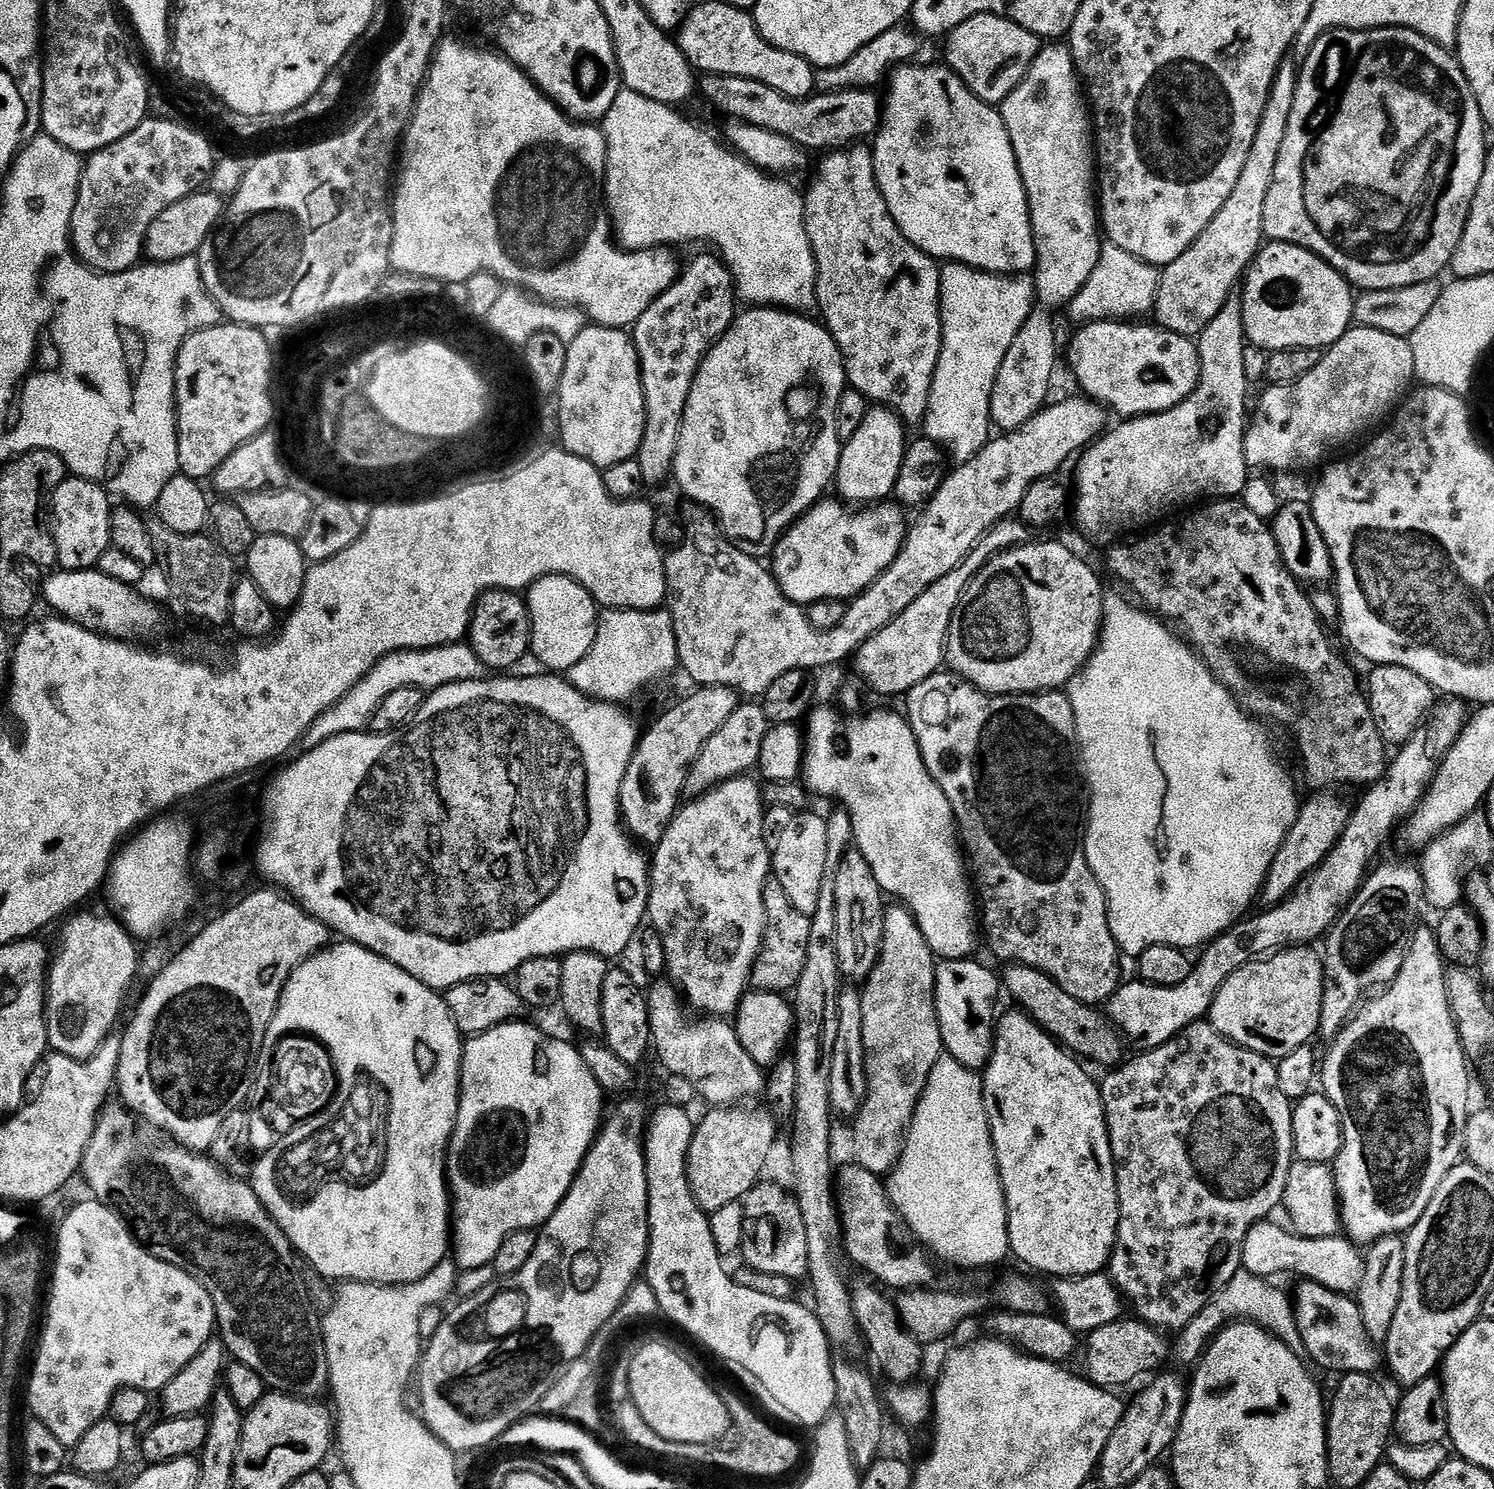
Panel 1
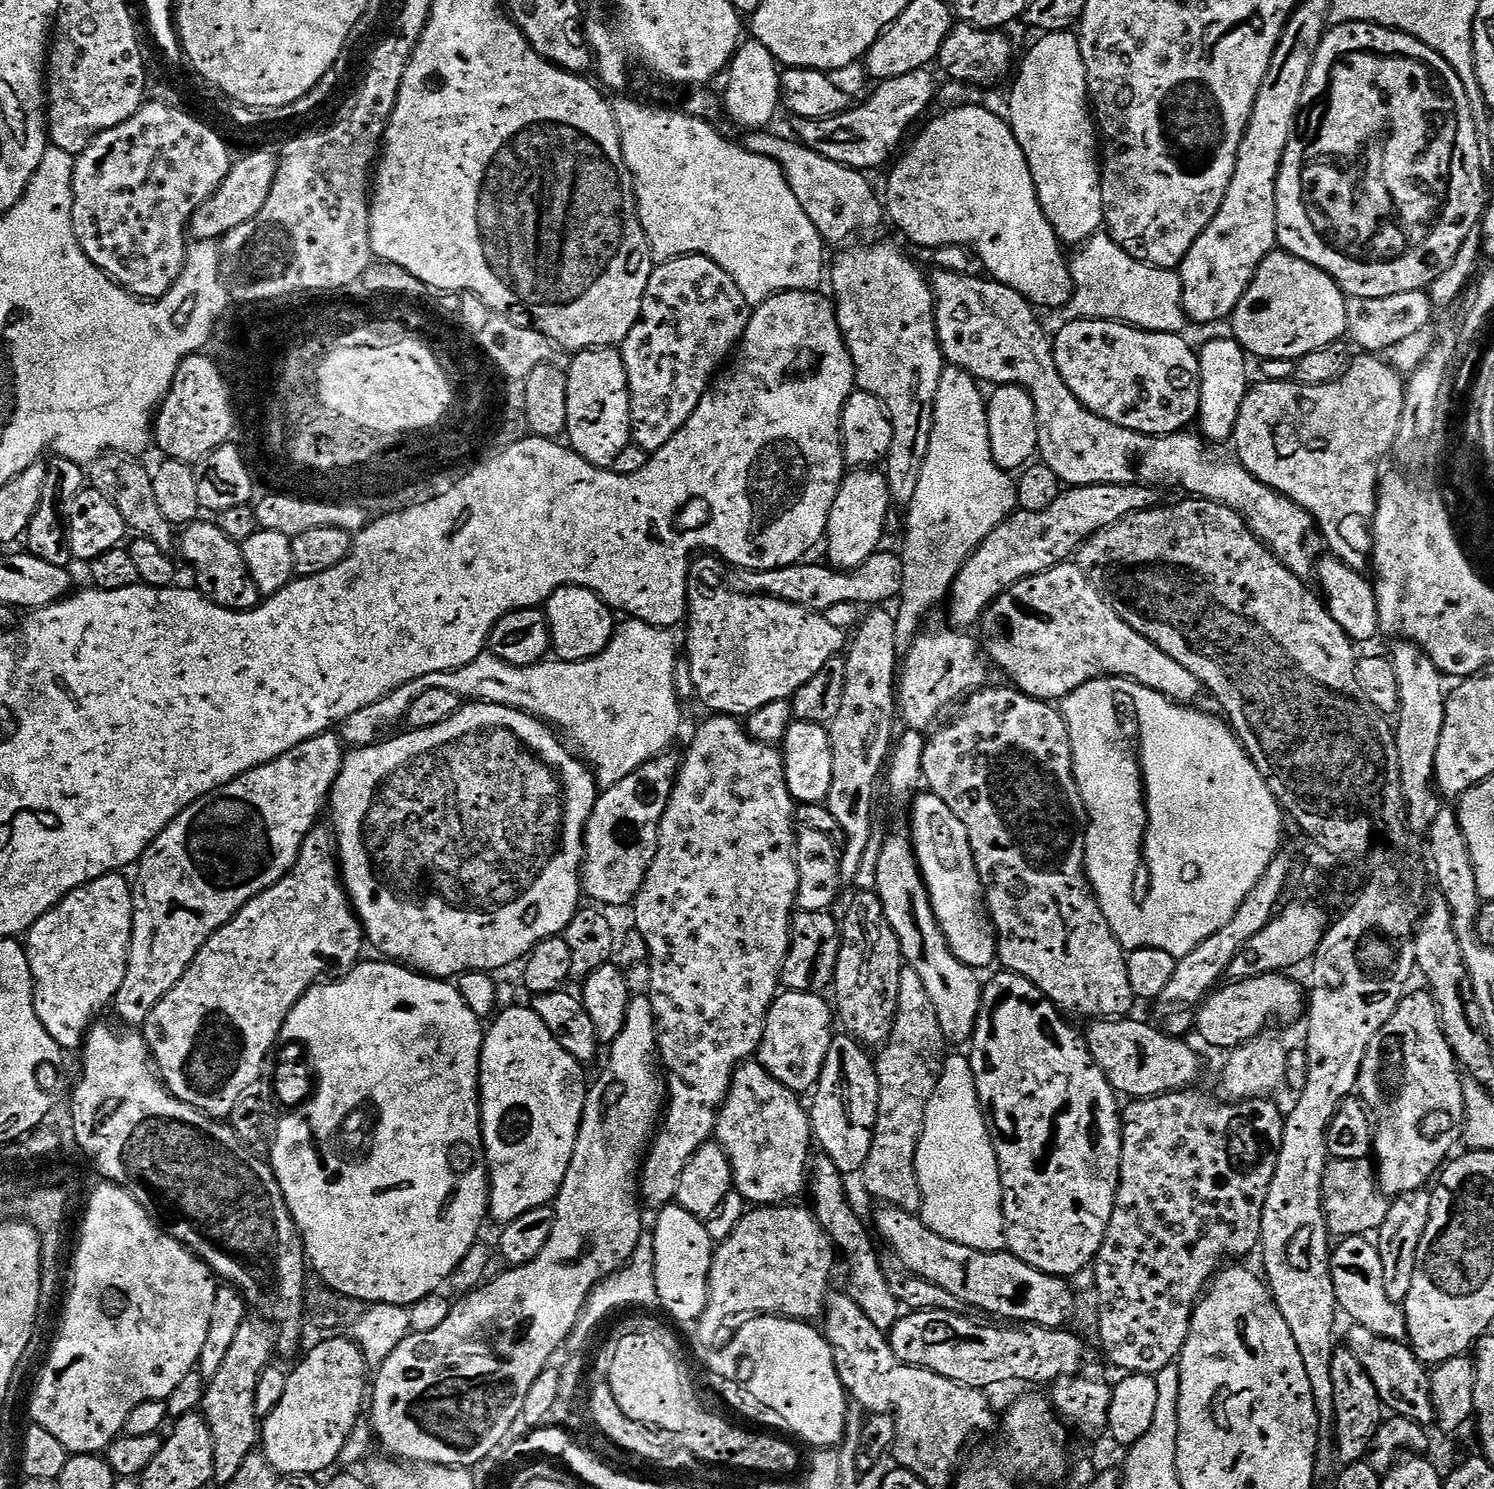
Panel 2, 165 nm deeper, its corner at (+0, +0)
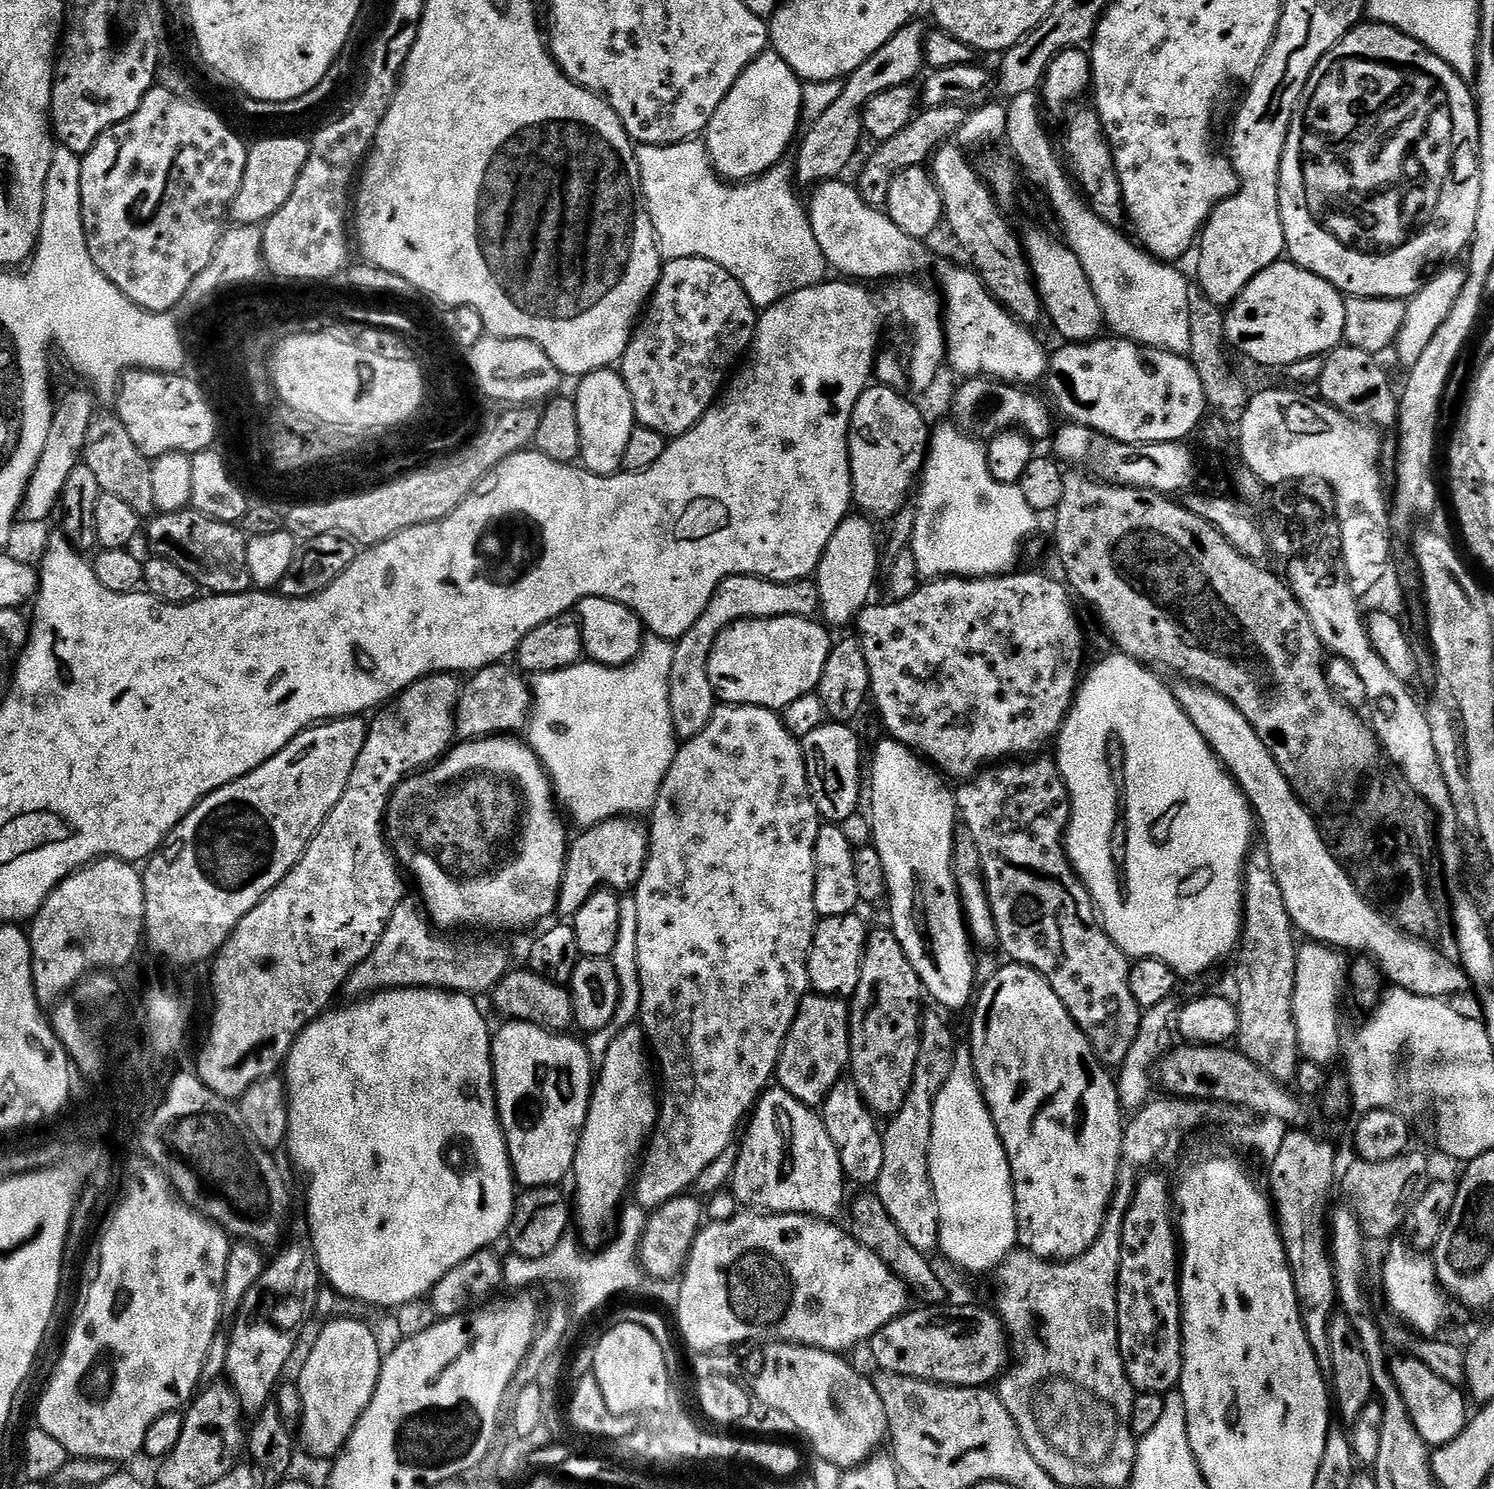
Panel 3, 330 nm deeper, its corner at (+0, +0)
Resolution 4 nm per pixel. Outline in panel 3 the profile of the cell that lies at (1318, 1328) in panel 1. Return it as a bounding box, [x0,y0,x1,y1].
[1390,1354,1470,1449]

